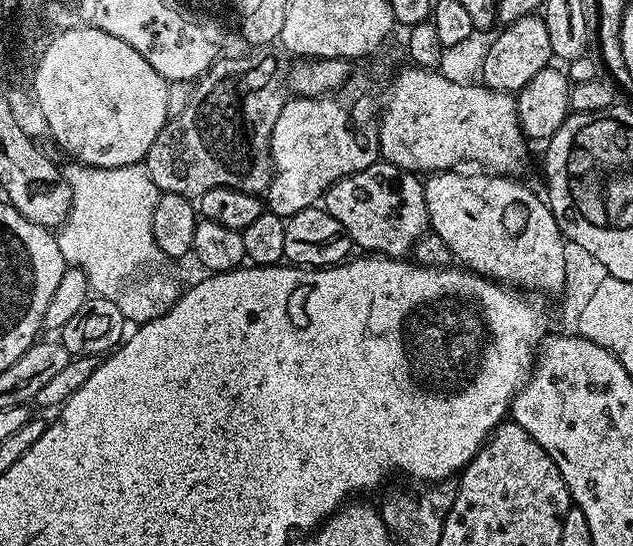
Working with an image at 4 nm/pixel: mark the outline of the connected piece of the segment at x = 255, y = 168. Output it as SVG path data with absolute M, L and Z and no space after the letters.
M266 53L254 54L258 55L234 55L231 59L226 59L226 57L219 58L218 62L213 63L210 70L193 84L190 100L185 108L181 110L180 115L170 119L167 118L165 125L163 125L156 137L156 141L152 141L152 145L148 149L144 160L146 171L152 177L155 185L158 186L159 192L176 193L177 195L183 195L185 199L196 201L204 193L208 193L208 189L216 189L217 187L240 189L244 193L252 193L256 196L261 196L269 188L274 176L274 162L272 161L272 153L270 152L272 129L276 129L276 117L280 117L280 109L284 109L288 98L288 71L287 68L286 71L282 68L282 63L276 56L262 55Z

